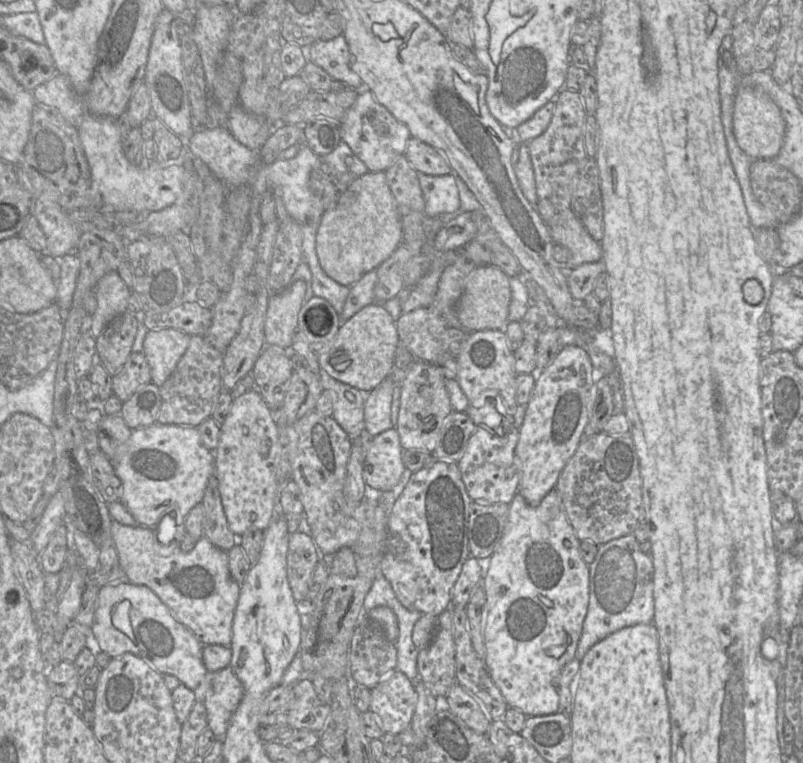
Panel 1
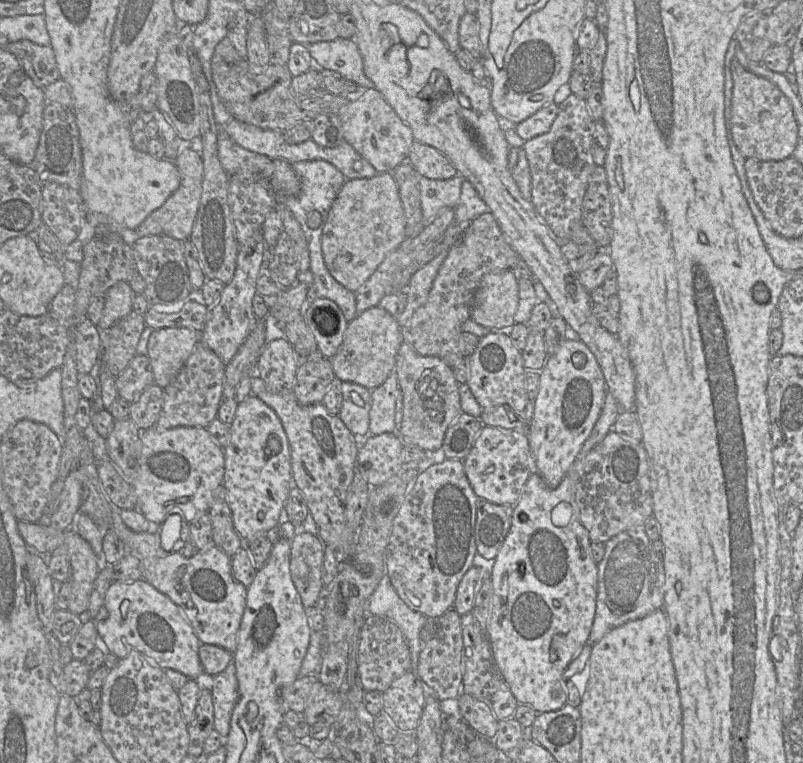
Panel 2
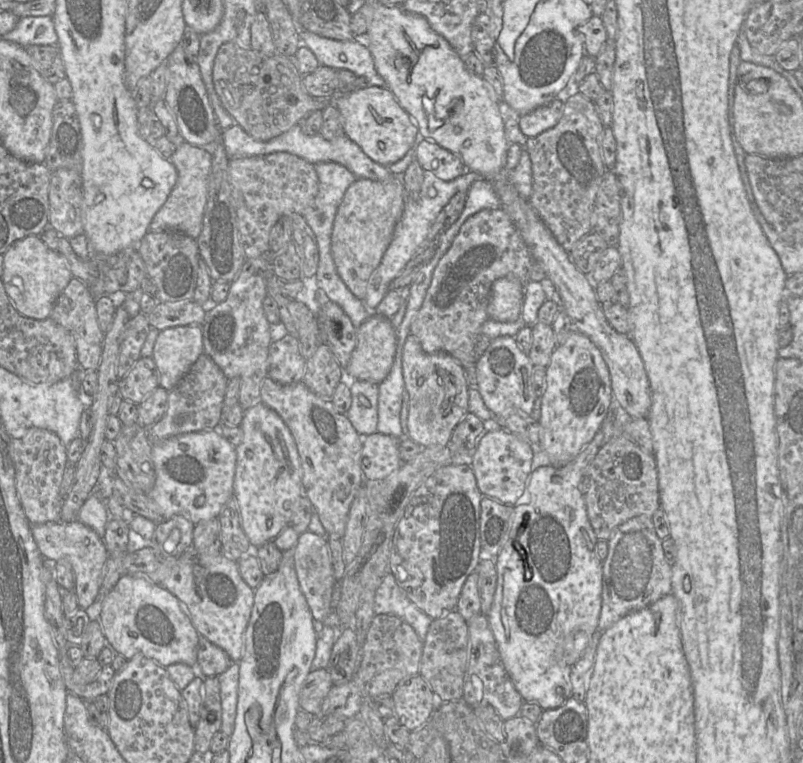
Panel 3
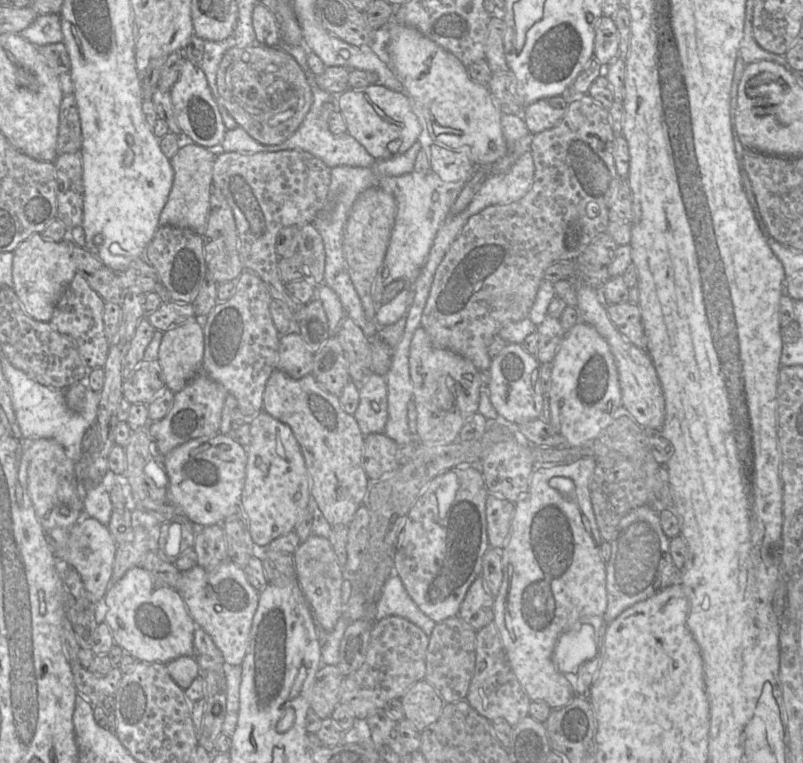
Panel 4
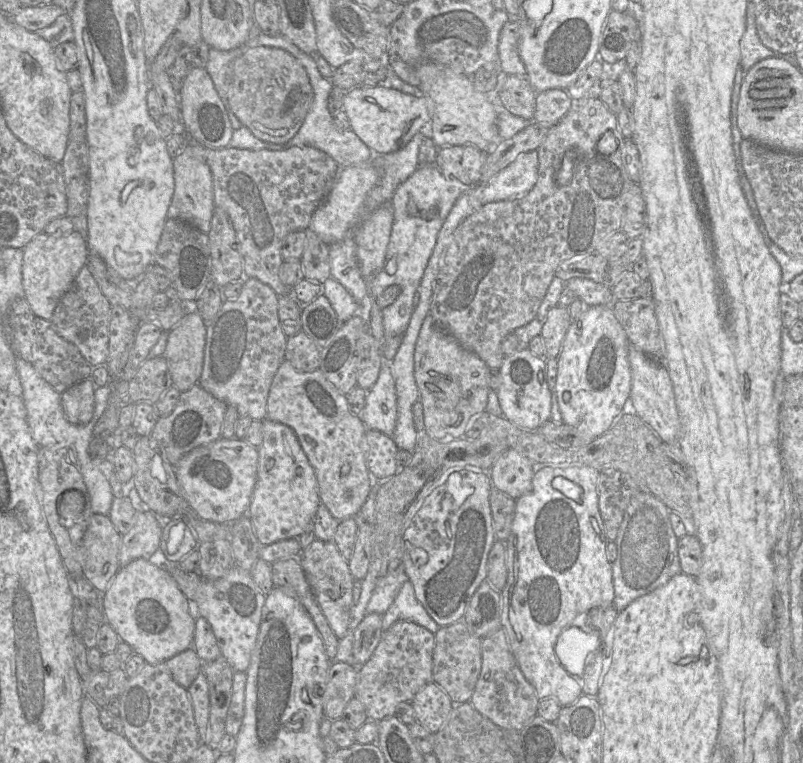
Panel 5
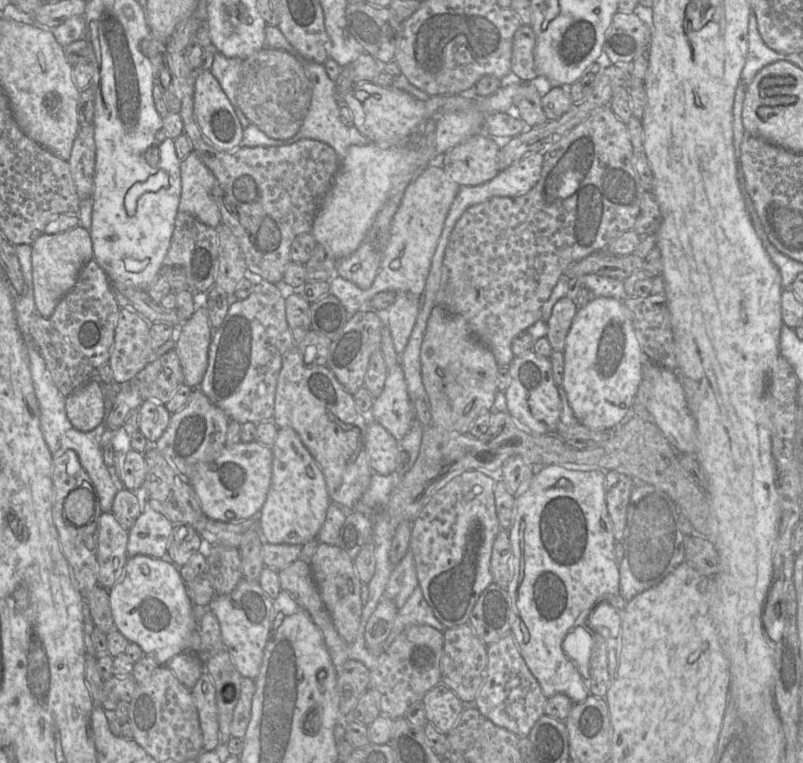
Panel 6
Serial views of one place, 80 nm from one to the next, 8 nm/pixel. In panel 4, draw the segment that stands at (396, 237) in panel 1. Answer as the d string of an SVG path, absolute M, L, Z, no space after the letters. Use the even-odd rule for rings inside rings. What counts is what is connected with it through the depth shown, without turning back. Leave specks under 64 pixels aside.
M378 185L360 193L354 201L344 228L343 252L348 272L360 298L366 318L376 321L378 305L371 296L372 283L380 269L390 241L397 213L397 203L392 195Z

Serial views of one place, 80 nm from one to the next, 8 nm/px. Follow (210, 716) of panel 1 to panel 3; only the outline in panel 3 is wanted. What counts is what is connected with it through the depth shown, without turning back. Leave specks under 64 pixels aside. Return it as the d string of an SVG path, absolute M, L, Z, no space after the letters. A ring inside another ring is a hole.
M231 663L227 670L217 676L217 678L220 684L222 707L220 732L230 737L234 731L237 710L239 664Z

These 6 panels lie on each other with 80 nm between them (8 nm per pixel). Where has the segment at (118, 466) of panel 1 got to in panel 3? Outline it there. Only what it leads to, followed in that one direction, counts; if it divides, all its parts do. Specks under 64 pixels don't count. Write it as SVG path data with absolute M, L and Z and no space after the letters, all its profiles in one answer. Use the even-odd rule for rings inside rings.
M214 430L175 435L152 442L155 484L146 495L156 502L164 520L182 515L192 524L218 518L226 502L234 498L236 447Z

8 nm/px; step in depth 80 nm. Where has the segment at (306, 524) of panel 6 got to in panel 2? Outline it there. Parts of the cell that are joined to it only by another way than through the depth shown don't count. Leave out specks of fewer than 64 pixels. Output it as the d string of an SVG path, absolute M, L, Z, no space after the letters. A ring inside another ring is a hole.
M255 395L238 403L230 433L230 443L223 448L223 487L234 528L243 541L249 541L256 534L278 529L290 489L297 486L292 477L290 445L275 411Z

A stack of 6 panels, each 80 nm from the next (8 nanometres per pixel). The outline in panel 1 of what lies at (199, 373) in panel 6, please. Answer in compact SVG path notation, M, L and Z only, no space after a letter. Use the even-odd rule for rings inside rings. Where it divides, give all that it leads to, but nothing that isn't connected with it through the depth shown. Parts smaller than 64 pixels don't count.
M175 328L149 330L143 343L152 383L162 386L175 370L190 342L187 333Z

